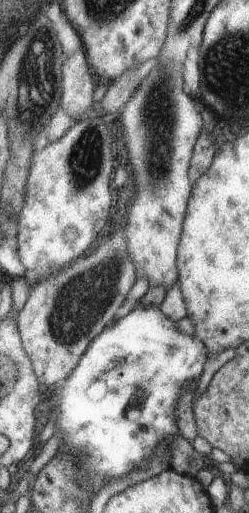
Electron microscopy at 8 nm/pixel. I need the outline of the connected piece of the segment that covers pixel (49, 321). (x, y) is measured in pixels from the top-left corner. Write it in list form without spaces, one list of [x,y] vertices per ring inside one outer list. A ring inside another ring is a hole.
[[[110,223],[116,231],[85,260],[70,263],[57,275],[36,280],[29,299],[19,312],[17,329],[34,374],[43,389],[66,380],[90,343],[108,326],[125,296],[138,280],[135,266],[127,255],[125,224]]]

